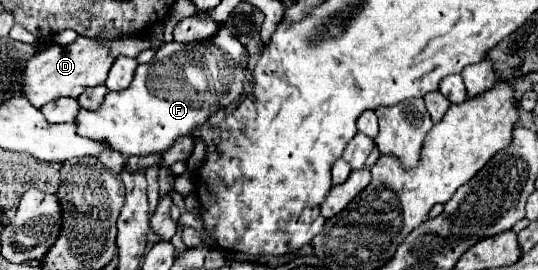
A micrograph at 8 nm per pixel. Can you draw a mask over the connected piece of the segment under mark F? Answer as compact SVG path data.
M225 25L211 39L193 43L163 43L153 61L139 65L131 85L123 93L107 93L99 111L81 107L77 121L79 135L105 139L115 151L129 155L163 155L179 137L193 135L195 127L207 121L209 109L227 109L245 95L245 67L241 61L247 49Z

